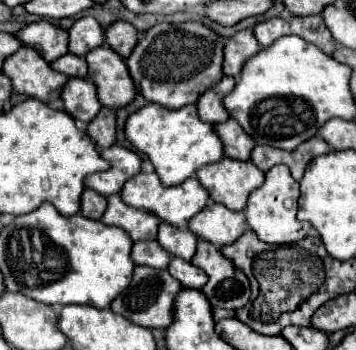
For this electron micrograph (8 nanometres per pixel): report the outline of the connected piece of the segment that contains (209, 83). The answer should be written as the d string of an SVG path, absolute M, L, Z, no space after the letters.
M187 21L187 23L157 23L143 33L133 53L127 57L129 75L135 89L149 101L167 109L181 109L191 105L211 89L223 77L223 45L209 27Z

